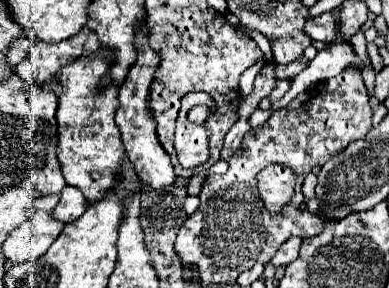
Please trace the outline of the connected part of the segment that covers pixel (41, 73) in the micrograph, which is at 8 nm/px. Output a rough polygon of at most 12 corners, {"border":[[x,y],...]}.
{"border":[[84,30],[58,44],[36,40],[16,70],[32,86],[82,54]]}

